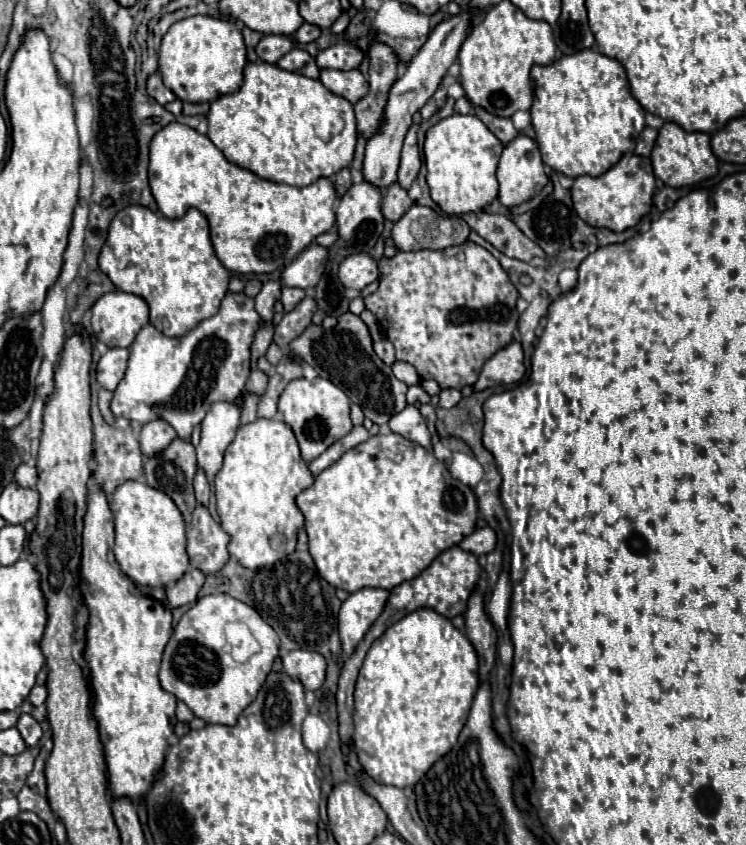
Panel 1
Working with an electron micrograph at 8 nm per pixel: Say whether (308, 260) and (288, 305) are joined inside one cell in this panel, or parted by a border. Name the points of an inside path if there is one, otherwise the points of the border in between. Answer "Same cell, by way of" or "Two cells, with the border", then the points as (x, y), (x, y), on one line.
Two cells, with the border (282, 286), (303, 289), (303, 291), (309, 293)

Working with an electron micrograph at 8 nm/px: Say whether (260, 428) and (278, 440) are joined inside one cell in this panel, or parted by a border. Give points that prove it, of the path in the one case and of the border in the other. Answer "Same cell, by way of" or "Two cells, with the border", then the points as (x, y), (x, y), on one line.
Same cell, by way of (269, 436)

